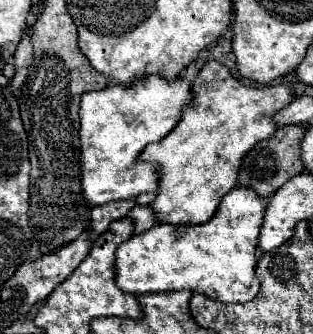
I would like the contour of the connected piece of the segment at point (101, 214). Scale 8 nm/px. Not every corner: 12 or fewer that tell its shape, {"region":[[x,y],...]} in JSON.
{"region":[[110,201],[92,207],[90,233],[96,239],[116,219],[128,215],[136,205],[130,201]]}

